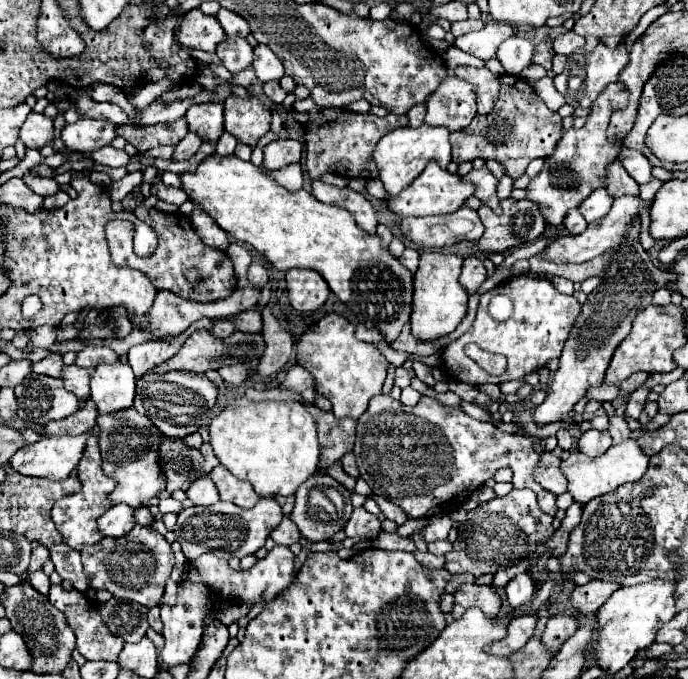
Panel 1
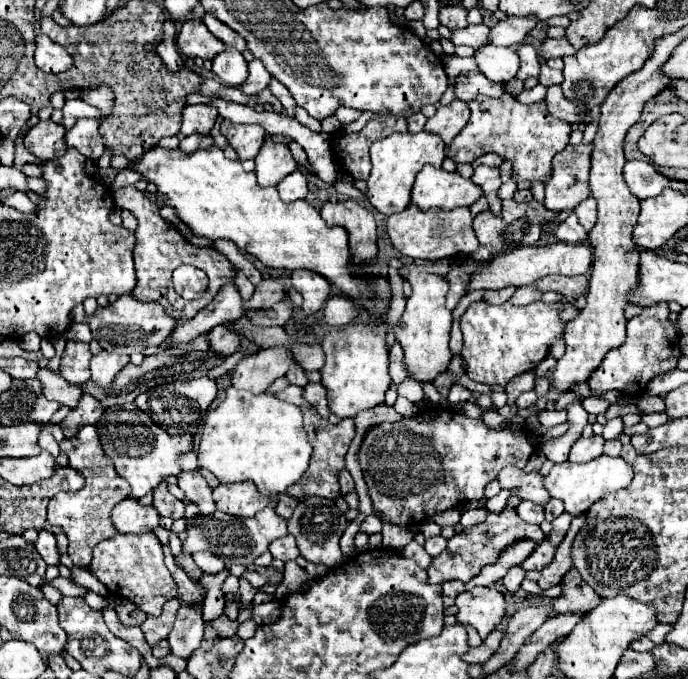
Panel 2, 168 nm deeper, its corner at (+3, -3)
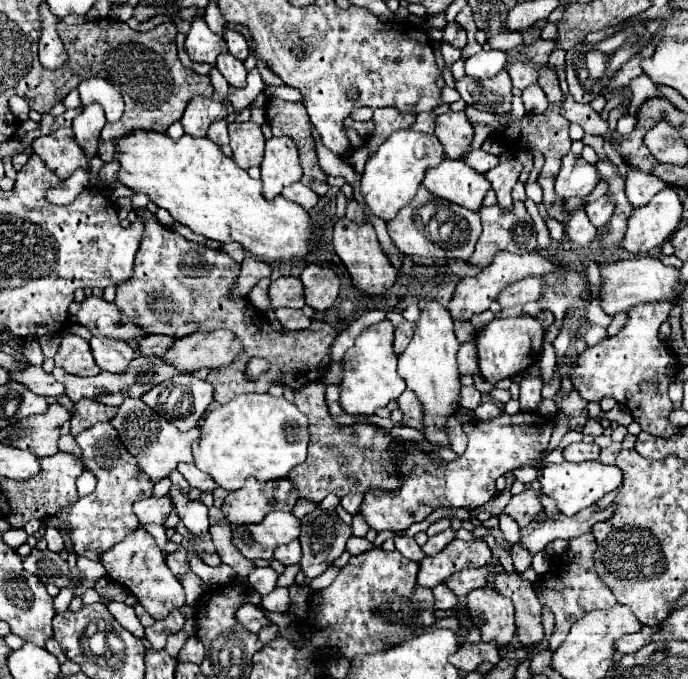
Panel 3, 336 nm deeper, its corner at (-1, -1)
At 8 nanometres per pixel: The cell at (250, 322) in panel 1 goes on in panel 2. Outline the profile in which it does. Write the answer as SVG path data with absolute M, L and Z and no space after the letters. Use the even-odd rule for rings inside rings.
M216 325L210 333L208 333L208 339L210 339L210 345L216 353L222 353L222 355L232 355L234 351L240 349L240 335L232 329L228 329L226 325Z

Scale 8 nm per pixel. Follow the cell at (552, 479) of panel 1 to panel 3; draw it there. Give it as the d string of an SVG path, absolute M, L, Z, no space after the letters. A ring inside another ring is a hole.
M526 489L520 495L514 495L512 501L504 507L504 515L510 515L520 527L526 527L530 521L536 519L542 505L538 501L538 493L532 489Z

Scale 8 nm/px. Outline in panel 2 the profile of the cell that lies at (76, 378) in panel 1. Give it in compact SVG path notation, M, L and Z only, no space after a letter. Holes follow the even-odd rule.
M48 367L40 369L38 379L42 381L42 393L48 399L54 399L54 401L58 401L62 405L68 405L68 407L76 407L78 405L78 401L82 397L80 385L68 383L58 371L50 371Z

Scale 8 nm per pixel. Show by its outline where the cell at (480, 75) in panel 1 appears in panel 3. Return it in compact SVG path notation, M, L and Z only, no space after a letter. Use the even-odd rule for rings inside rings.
M500 71L490 79L462 77L460 81L456 81L456 89L466 105L472 107L484 109L484 105L494 105L496 113L510 111L512 107L512 81L506 71Z

